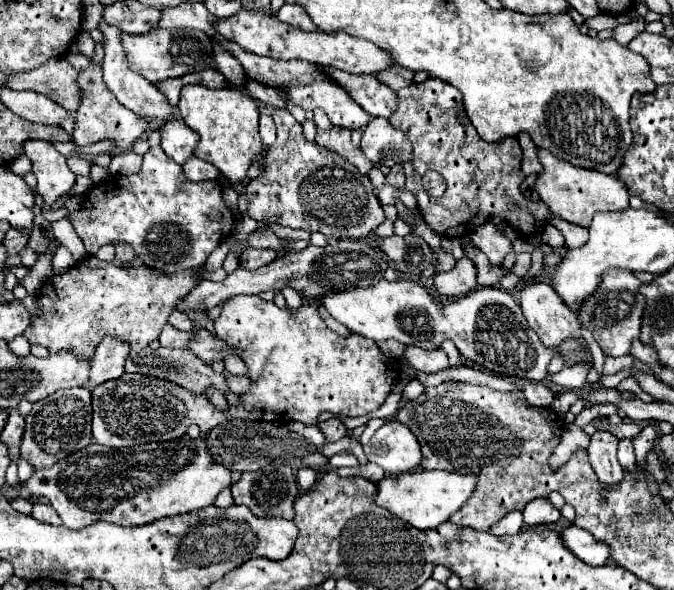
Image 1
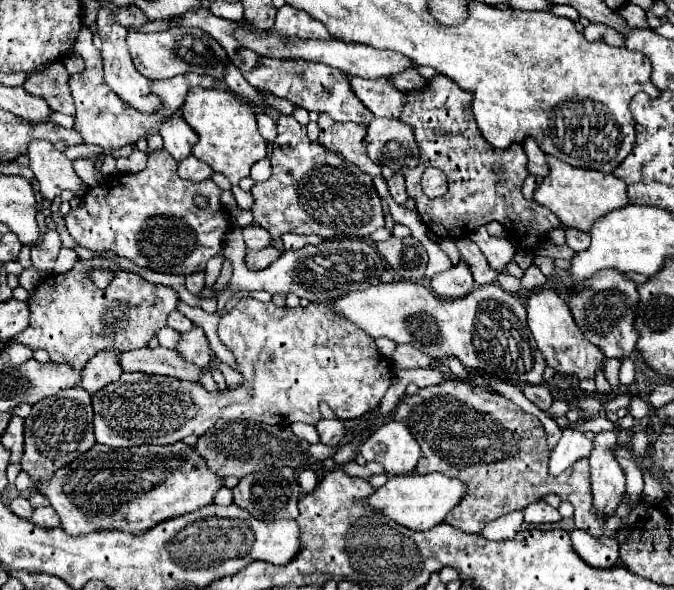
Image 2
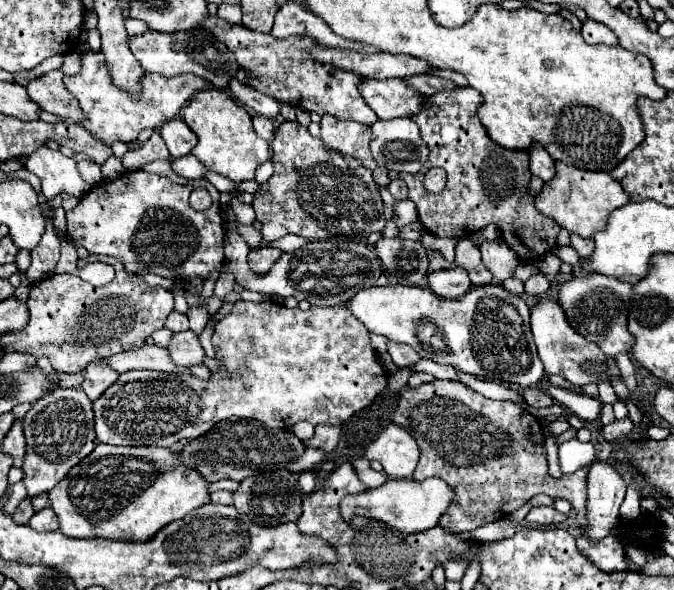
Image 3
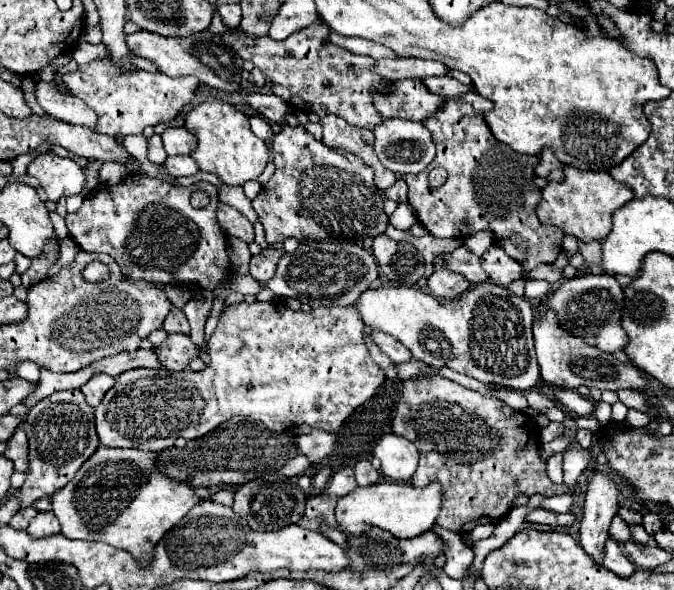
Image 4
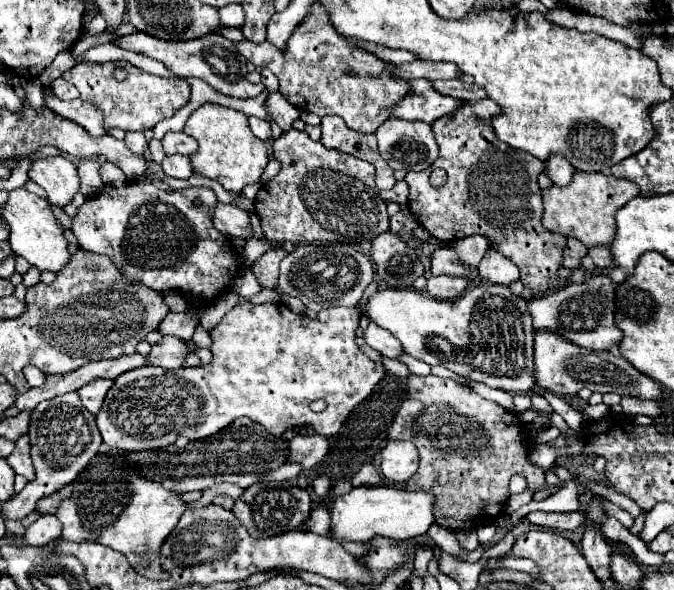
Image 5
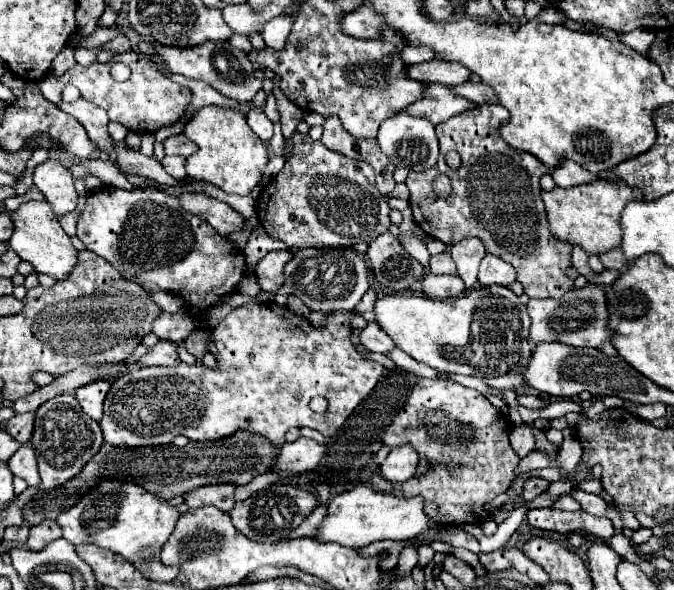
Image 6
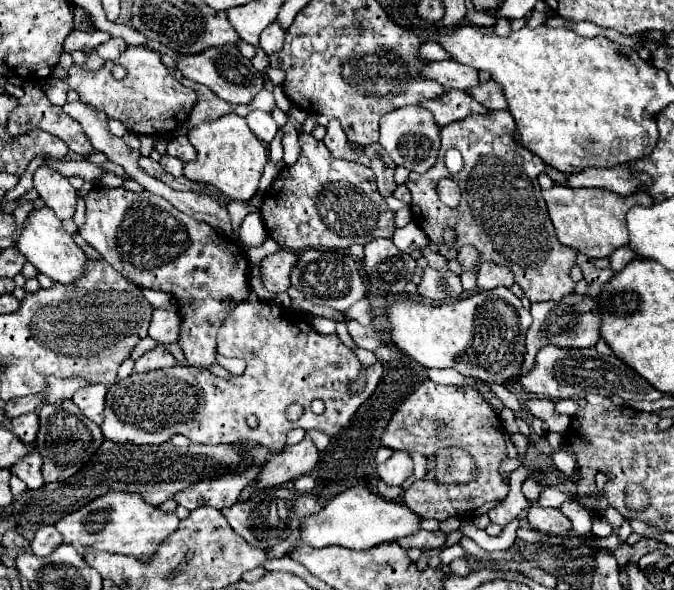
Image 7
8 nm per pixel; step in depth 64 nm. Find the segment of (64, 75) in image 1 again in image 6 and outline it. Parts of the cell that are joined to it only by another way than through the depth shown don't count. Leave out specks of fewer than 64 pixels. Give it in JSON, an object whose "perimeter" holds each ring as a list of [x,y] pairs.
{"perimeter":[[[84,98],[76,100],[76,102],[58,102],[56,106],[60,106],[60,110],[64,110],[66,114],[74,116],[88,132],[90,140],[100,146],[100,150],[104,152],[110,152],[112,150],[112,138],[108,134],[108,116],[106,116],[106,110],[102,110],[100,106],[92,104],[92,102],[86,102]]]}

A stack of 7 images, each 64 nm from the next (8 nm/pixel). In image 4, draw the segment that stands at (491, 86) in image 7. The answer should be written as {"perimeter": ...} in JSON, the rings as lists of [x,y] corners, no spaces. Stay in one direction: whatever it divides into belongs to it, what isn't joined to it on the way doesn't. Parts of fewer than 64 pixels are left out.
{"perimeter":[[[444,76],[444,78],[426,78],[424,86],[428,90],[432,90],[432,94],[438,94],[438,96],[458,96],[458,94],[464,94],[468,90],[474,90],[472,86],[464,86],[458,80],[448,78],[448,76]]]}

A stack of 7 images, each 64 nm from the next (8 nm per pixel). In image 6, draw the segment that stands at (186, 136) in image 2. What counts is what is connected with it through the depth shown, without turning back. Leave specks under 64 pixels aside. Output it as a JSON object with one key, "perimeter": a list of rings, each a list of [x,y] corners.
{"perimeter":[[[176,134],[176,136],[170,136],[164,140],[164,150],[166,150],[166,154],[180,154],[180,156],[188,158],[190,154],[196,152],[196,146],[184,134]]]}

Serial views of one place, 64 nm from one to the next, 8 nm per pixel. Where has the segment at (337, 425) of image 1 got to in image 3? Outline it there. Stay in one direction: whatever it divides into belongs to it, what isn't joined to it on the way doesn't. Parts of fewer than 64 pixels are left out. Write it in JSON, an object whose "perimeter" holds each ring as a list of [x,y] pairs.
{"perimeter":[[[318,424],[316,426],[316,434],[314,438],[308,442],[314,448],[322,448],[324,452],[332,452],[340,440],[342,428],[340,426],[332,426],[332,424]]]}

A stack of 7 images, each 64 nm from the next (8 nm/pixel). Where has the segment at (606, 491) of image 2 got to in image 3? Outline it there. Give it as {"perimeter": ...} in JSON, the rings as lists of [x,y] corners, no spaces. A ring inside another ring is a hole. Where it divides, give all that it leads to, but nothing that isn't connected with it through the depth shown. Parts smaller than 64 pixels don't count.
{"perimeter":[[[628,417],[616,420],[616,422],[612,422],[612,424],[608,424],[608,426],[602,428],[602,438],[604,438],[606,442],[614,442],[614,440],[618,440],[620,436],[626,436],[633,427],[634,424],[632,424],[632,420]],[[594,460],[588,474],[588,526],[584,534],[598,542],[612,532],[618,508],[626,496],[626,482],[608,460]]]}

